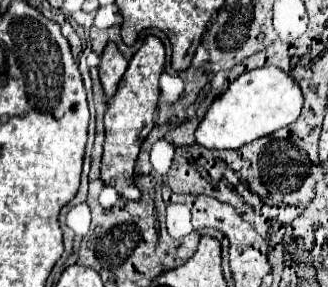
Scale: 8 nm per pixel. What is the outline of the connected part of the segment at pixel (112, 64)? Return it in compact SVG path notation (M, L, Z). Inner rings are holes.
M108 43L102 53L102 61L100 61L100 81L108 97L116 93L126 67L128 67L128 61L124 59L124 55L118 51L114 43Z

